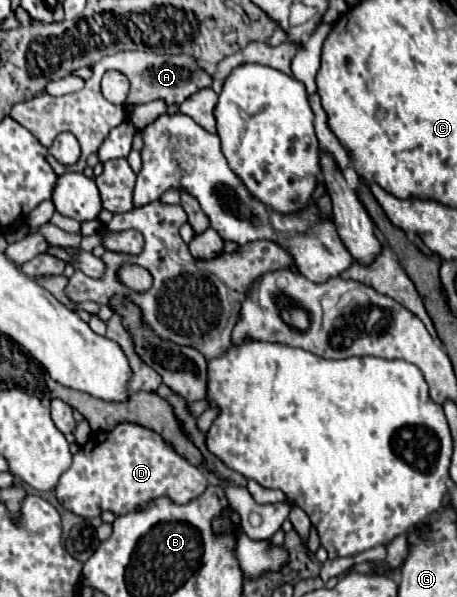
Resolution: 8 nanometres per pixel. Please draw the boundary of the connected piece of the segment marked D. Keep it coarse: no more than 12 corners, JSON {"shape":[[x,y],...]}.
{"shape":[[93,432],[55,494],[89,520],[209,484],[159,434]]}

